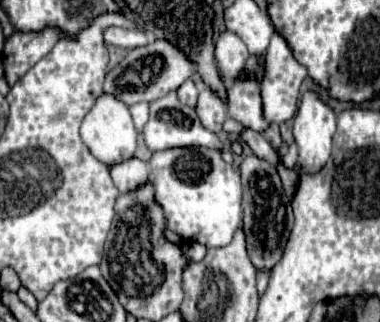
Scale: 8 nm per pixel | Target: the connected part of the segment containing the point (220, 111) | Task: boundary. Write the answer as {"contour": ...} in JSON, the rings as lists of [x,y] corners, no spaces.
{"contour":[[[200,89],[196,113],[206,129],[214,133],[222,131],[222,123],[226,119],[226,105],[224,101],[220,101],[220,97],[216,97],[216,93],[212,93],[212,89]]]}

